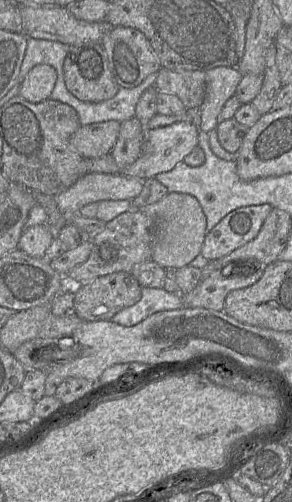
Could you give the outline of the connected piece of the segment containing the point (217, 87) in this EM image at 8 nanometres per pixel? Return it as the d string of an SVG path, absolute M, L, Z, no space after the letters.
M220 66L206 71L206 92L199 109L203 132L210 132L219 123L219 114L229 98L235 95L243 74L235 67Z

